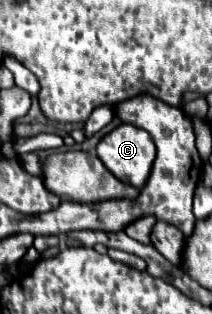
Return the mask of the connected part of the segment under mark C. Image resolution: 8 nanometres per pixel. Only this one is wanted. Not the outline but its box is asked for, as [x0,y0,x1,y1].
[97,124,155,190]

